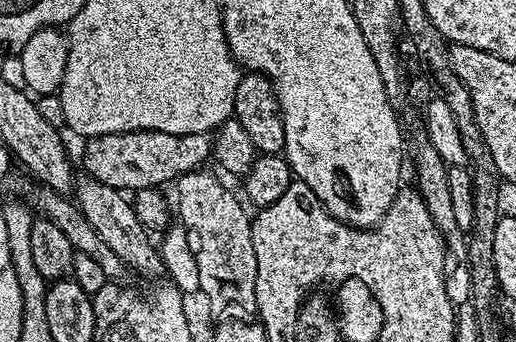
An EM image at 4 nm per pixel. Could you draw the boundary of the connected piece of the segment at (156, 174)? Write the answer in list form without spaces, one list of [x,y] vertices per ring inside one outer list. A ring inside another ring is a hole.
[[[137,130],[121,134],[92,136],[83,148],[83,168],[90,179],[110,188],[117,188],[124,194],[134,194],[142,188],[162,189],[166,180],[178,181],[180,176],[202,169],[212,159],[213,136],[211,132],[190,132],[189,134],[165,134],[153,130]]]

